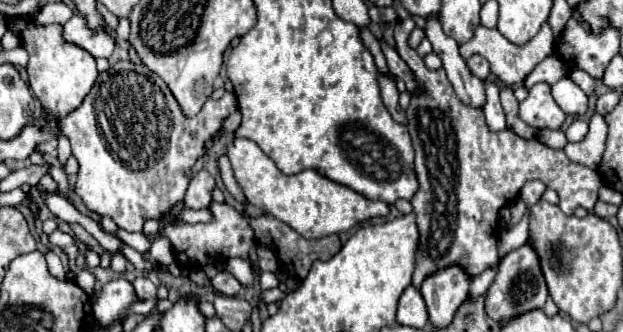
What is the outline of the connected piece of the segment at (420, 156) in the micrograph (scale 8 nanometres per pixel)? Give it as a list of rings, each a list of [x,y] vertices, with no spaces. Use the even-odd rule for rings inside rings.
[[[412,18],[400,20],[394,28],[396,38],[396,50],[400,58],[410,66],[416,80],[426,88],[426,94],[418,94],[412,98],[406,116],[408,116],[408,132],[412,136],[412,144],[416,150],[416,176],[420,182],[420,190],[412,198],[412,208],[416,214],[416,224],[420,232],[420,244],[416,248],[416,266],[412,276],[412,286],[420,288],[424,278],[448,268],[448,266],[460,266],[470,278],[476,278],[488,268],[498,266],[498,210],[506,206],[506,202],[514,200],[520,188],[530,180],[540,180],[548,188],[556,190],[560,196],[560,208],[564,214],[572,214],[574,208],[584,206],[586,210],[592,210],[592,206],[598,200],[600,190],[600,176],[580,164],[574,164],[564,150],[548,148],[546,144],[538,142],[536,138],[524,140],[516,136],[512,130],[502,132],[490,132],[484,122],[484,112],[480,108],[470,108],[462,104],[452,88],[452,84],[446,78],[446,72],[442,70],[428,70],[424,66],[424,60],[408,46],[408,36],[416,28]]]

